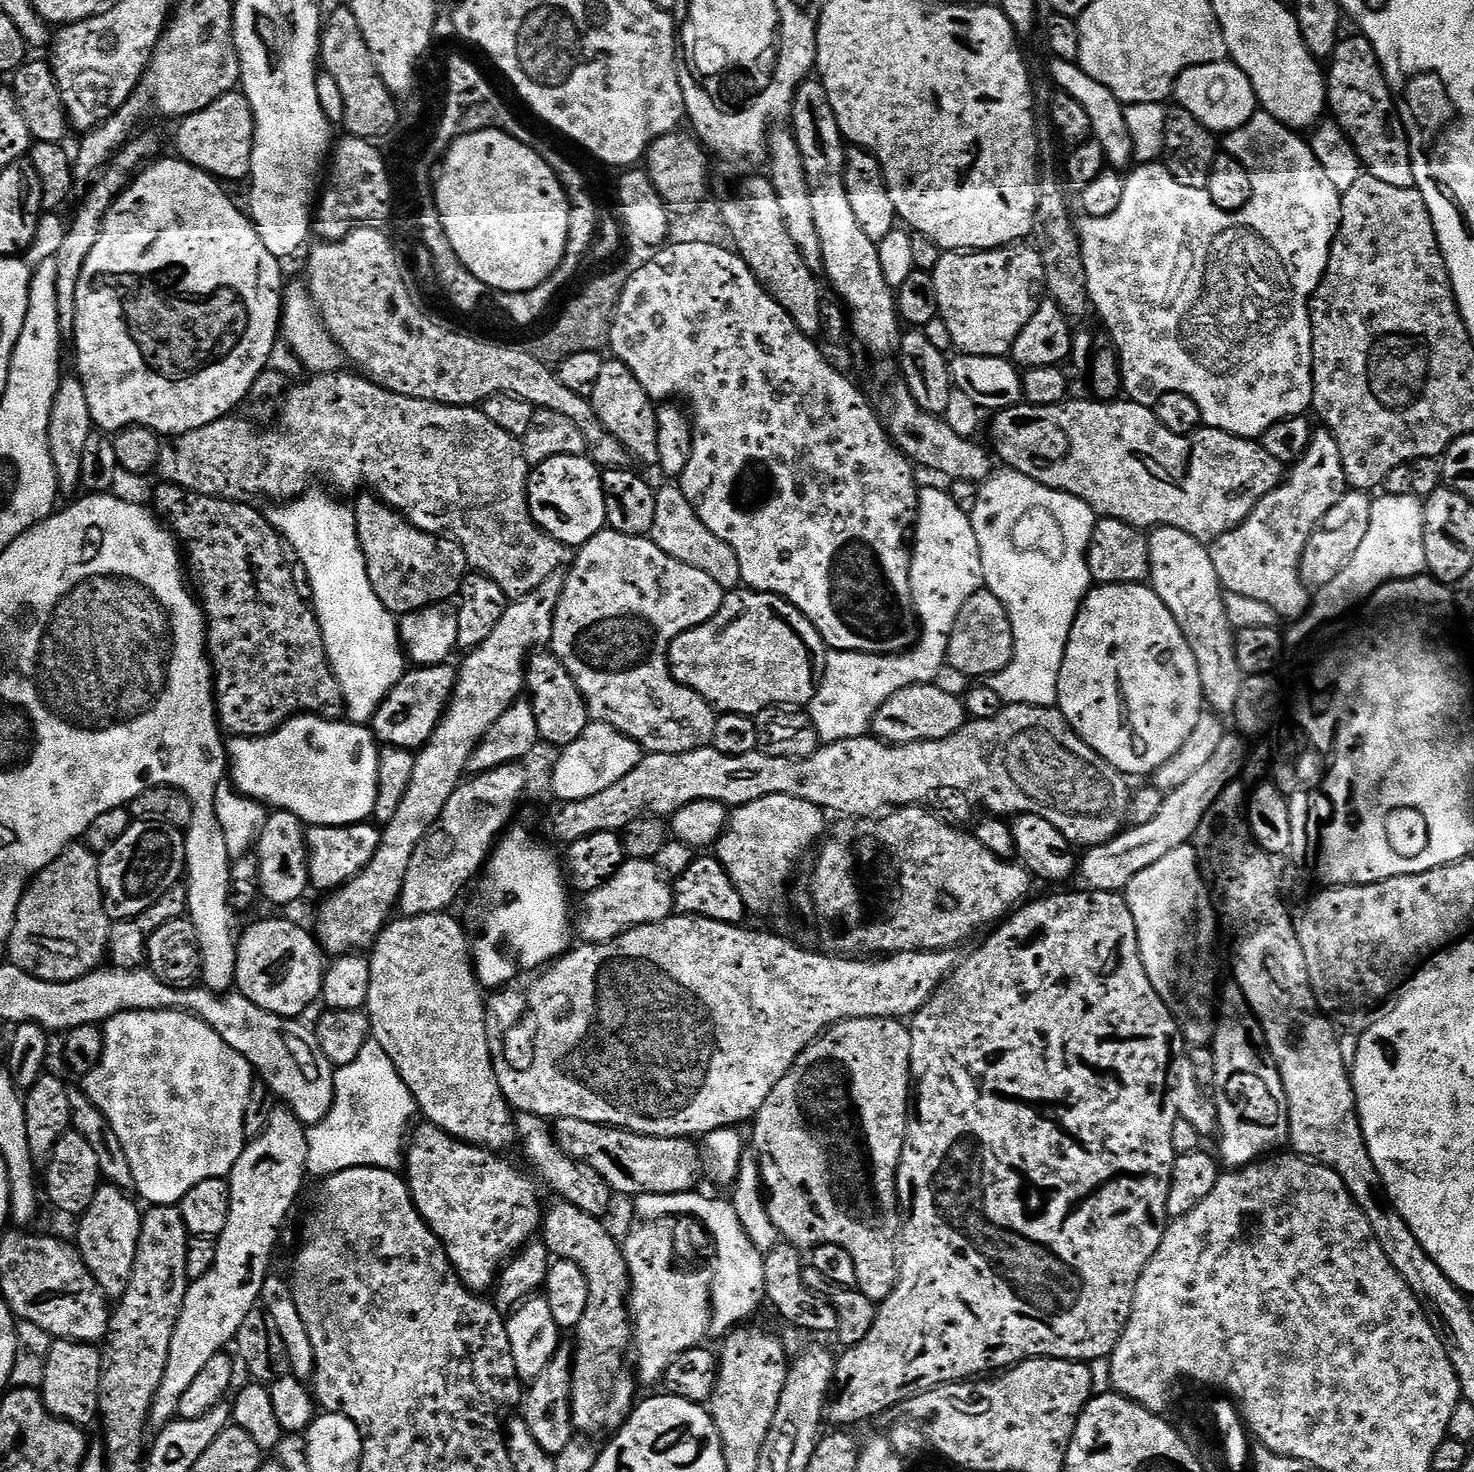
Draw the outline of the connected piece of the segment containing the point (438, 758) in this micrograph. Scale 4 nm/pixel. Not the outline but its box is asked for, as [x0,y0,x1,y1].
[314,571,565,958]

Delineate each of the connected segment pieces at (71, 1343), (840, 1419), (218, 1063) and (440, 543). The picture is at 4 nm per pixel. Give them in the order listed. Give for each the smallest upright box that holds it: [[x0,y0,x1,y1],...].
[[38,1339,100,1425],[826,891,1178,1426],[82,1010,254,1206],[355,494,470,617]]

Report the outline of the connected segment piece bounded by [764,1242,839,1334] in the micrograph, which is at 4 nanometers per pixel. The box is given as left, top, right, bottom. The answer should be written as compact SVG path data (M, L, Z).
M779 1242L764 1253L764 1294L767 1303L776 1307L776 1312L788 1324L801 1328L804 1332L830 1332L839 1330L838 1314L824 1297L807 1288L803 1281L805 1261L800 1261L801 1249L795 1244Z

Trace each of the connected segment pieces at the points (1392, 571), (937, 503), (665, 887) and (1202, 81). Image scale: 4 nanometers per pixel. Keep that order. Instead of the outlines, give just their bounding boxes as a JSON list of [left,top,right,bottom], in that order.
[[1286,495,1427,645],[806,488,984,744],[574,859,673,944],[1173,60,1259,134]]

